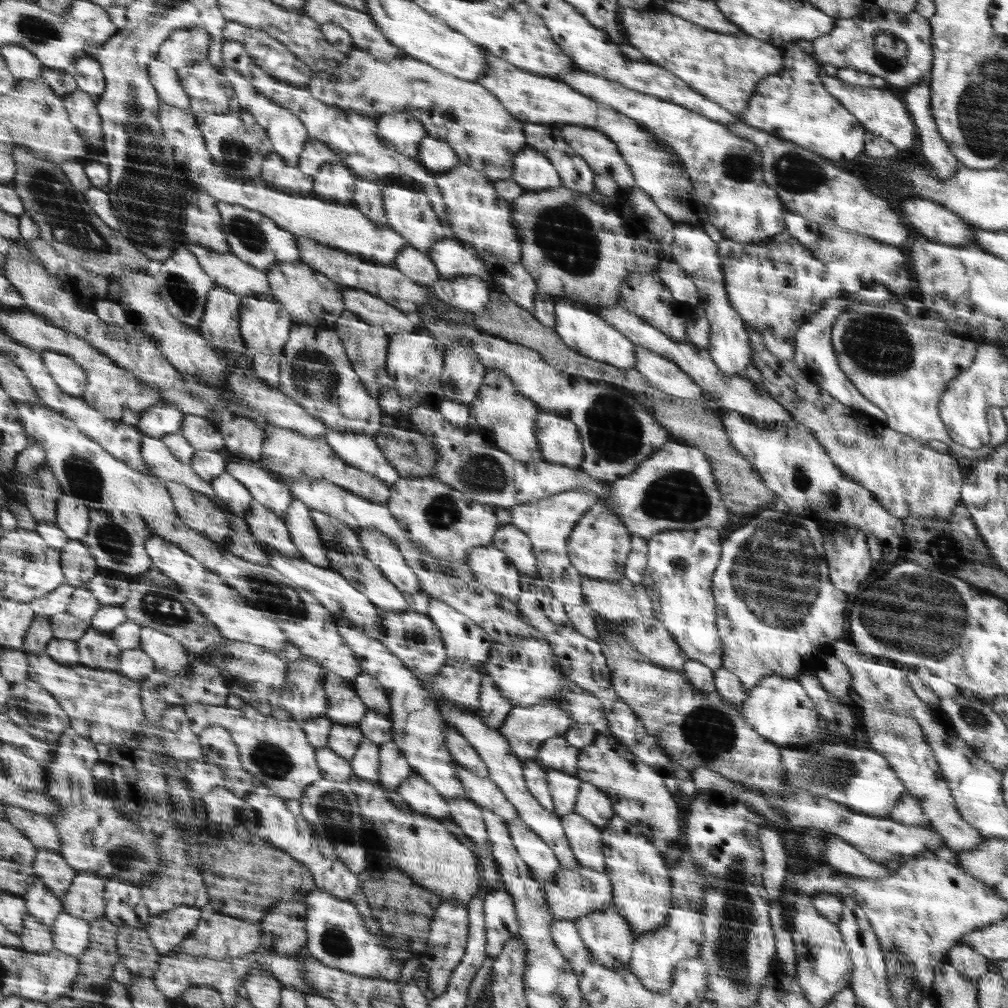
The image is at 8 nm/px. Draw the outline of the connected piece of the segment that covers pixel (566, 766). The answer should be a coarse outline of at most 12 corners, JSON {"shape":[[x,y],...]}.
{"shape":[[559,735],[543,743],[544,768],[575,775],[579,750]]}

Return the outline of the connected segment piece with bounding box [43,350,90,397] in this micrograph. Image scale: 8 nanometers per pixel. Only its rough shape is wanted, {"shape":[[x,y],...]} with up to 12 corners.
{"shape":[[60,351],[43,353],[56,382],[71,395],[84,397],[87,371]]}

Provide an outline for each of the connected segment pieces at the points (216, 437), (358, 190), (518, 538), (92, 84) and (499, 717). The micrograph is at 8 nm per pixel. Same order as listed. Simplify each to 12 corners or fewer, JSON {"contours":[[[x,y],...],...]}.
{"contours":[[[187,414],[182,433],[197,449],[221,451],[223,432],[208,417]],[[357,178],[354,206],[373,223],[388,225],[383,190]],[[512,524],[494,546],[512,554],[520,574],[537,576],[530,539]],[[81,55],[74,64],[78,88],[99,97],[107,89],[103,62]],[[490,677],[483,678],[483,704],[476,713],[498,731],[513,704]]]}

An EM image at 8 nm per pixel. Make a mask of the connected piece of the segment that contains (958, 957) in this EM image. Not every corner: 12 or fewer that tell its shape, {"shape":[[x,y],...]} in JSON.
{"shape":[[959,943],[946,961],[971,983],[989,969],[989,961]]}

